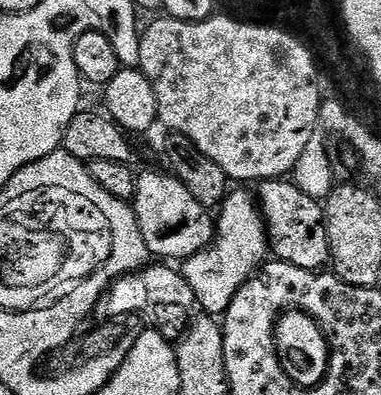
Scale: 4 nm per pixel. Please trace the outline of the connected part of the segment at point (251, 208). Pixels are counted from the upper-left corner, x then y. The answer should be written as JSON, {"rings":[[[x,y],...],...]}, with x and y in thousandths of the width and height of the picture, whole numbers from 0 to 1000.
{"rings":[[[606,481],[588,514],[604,524],[646,524],[638,544],[614,534],[593,554],[593,635],[575,620],[554,620],[486,658],[472,676],[478,699],[488,704],[493,722],[504,722],[517,775],[541,785],[533,790],[559,792],[572,803],[593,795],[609,752],[619,752],[619,742],[648,711],[651,689],[640,673],[625,668],[625,656],[635,666],[656,666],[667,646],[698,641],[703,630],[698,580],[669,496],[659,486],[654,494],[646,484]]]}

